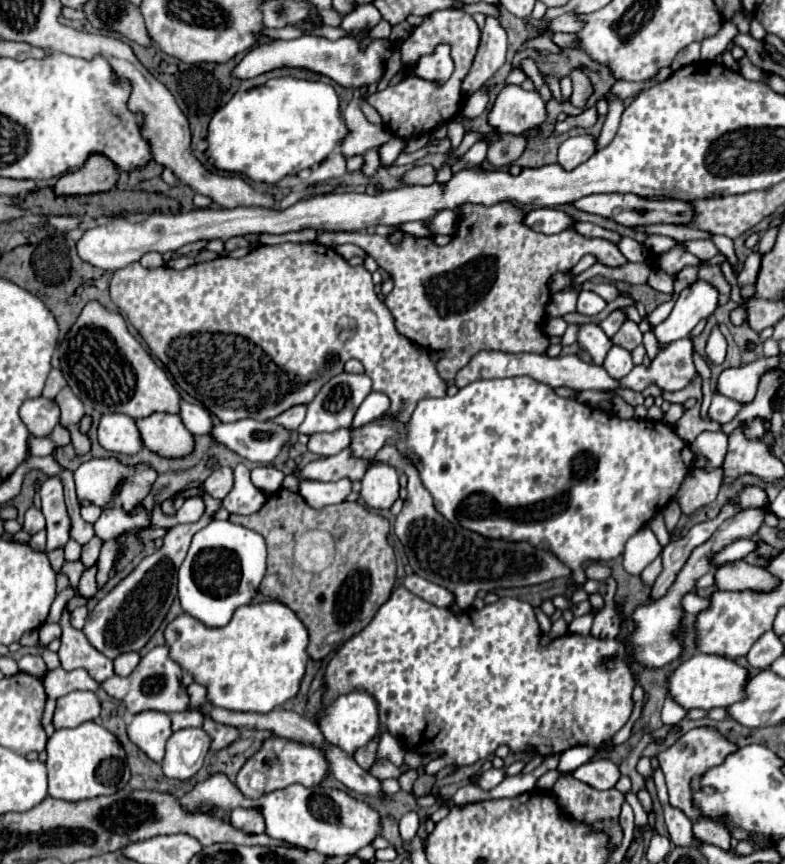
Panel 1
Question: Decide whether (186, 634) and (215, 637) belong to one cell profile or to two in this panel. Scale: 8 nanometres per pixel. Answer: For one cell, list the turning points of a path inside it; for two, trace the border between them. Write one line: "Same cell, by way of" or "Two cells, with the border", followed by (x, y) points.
Same cell, by way of (200, 635)

